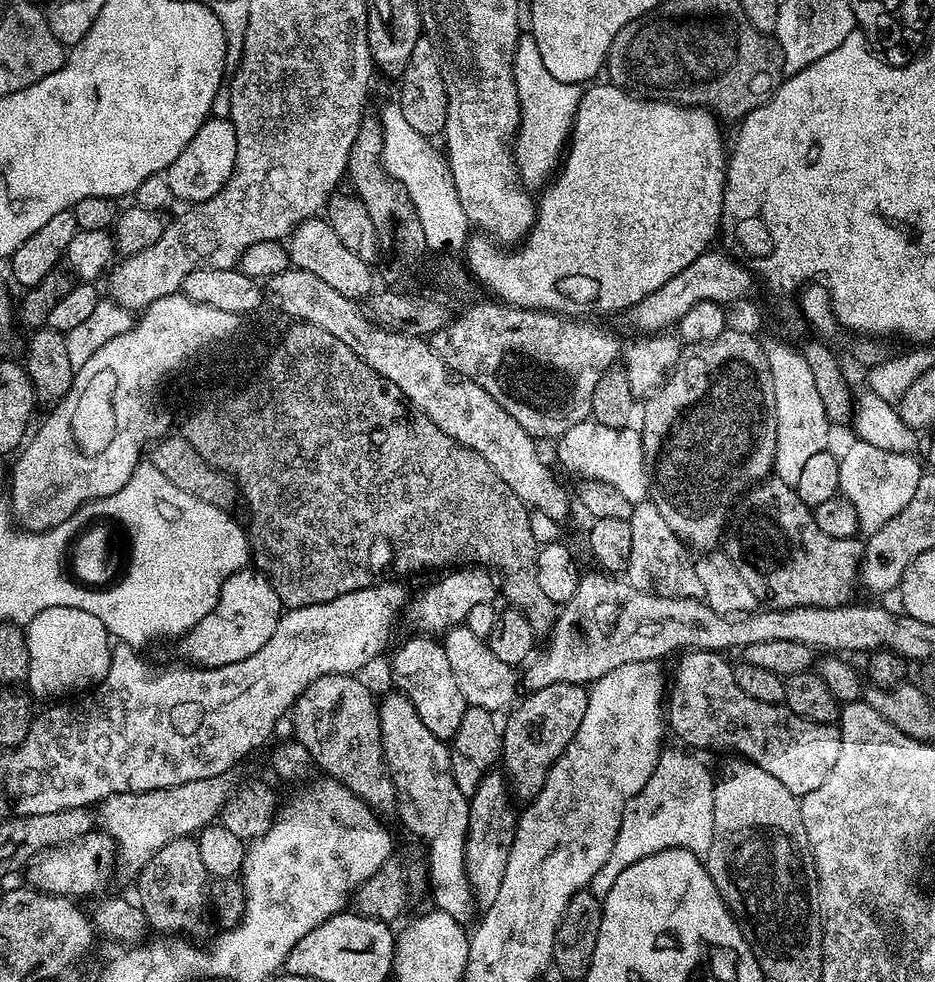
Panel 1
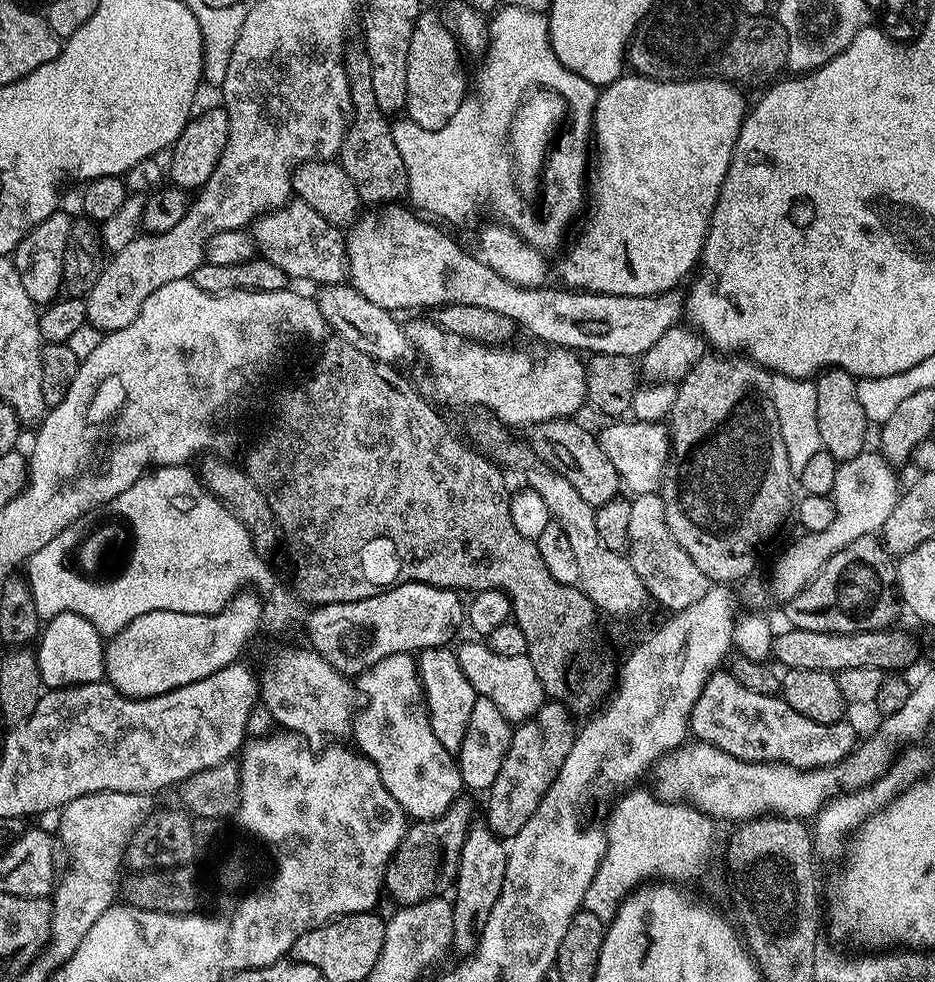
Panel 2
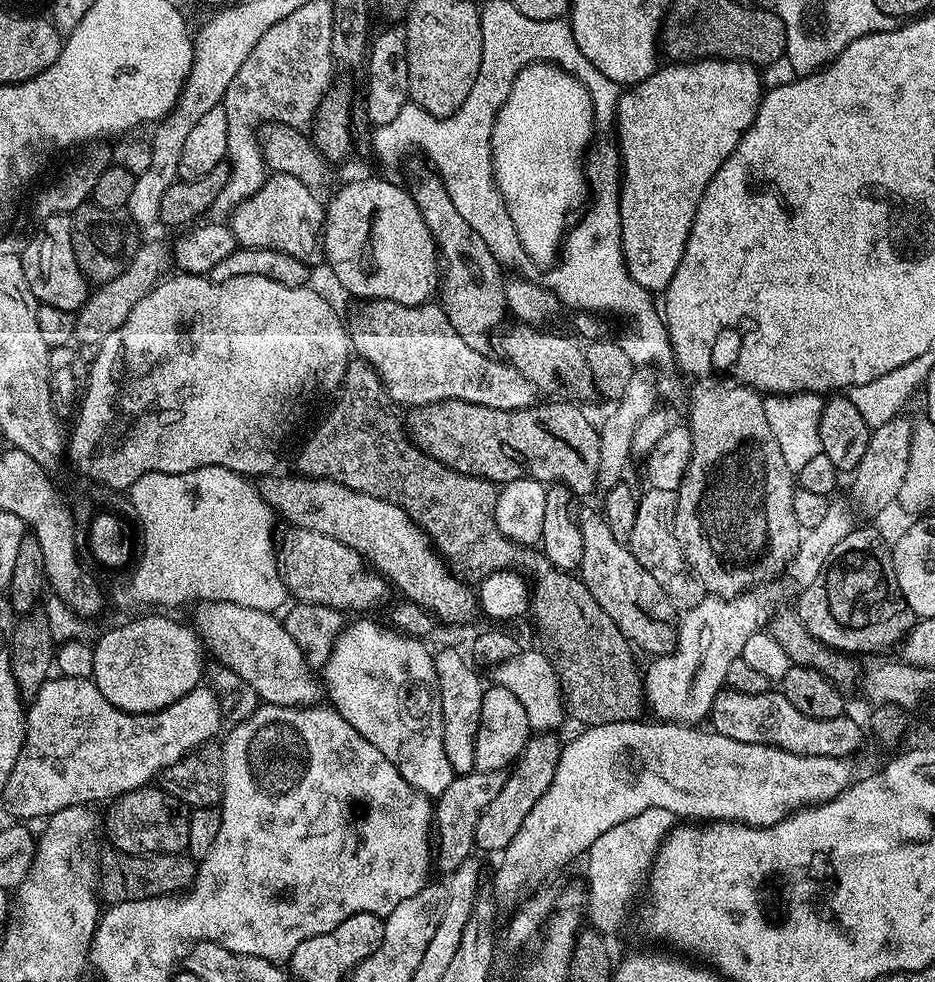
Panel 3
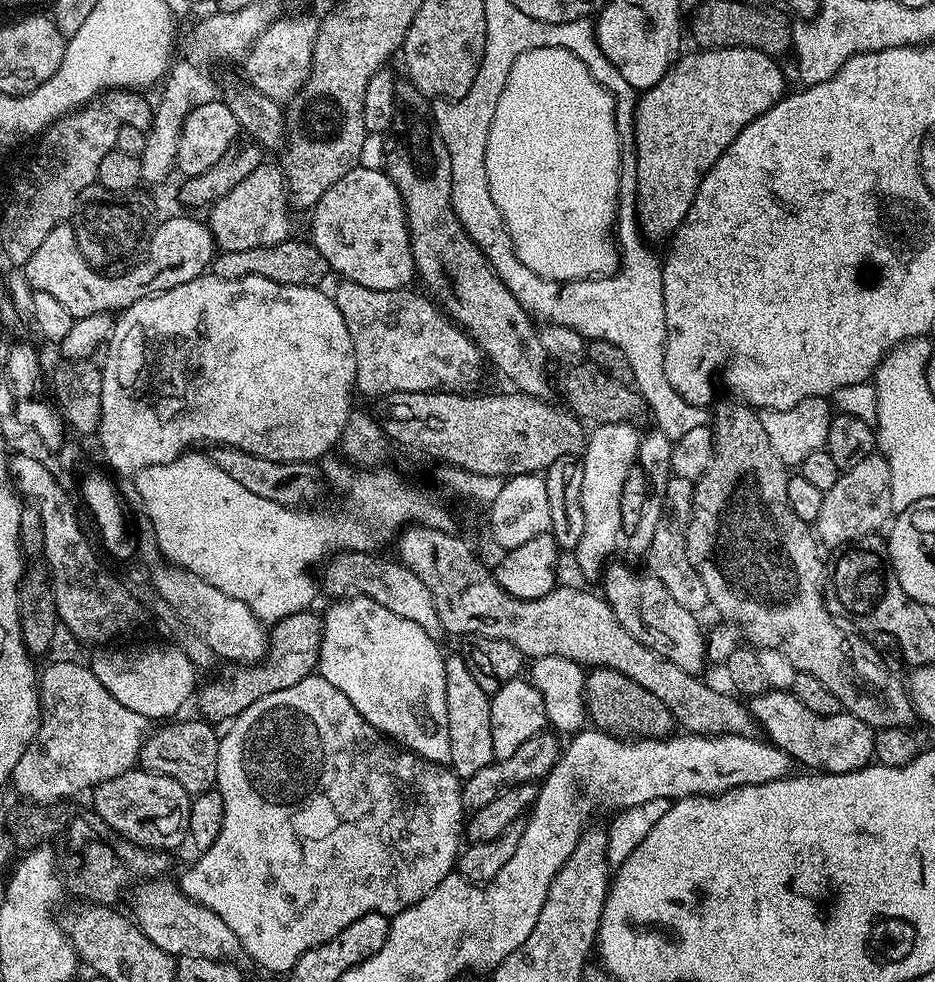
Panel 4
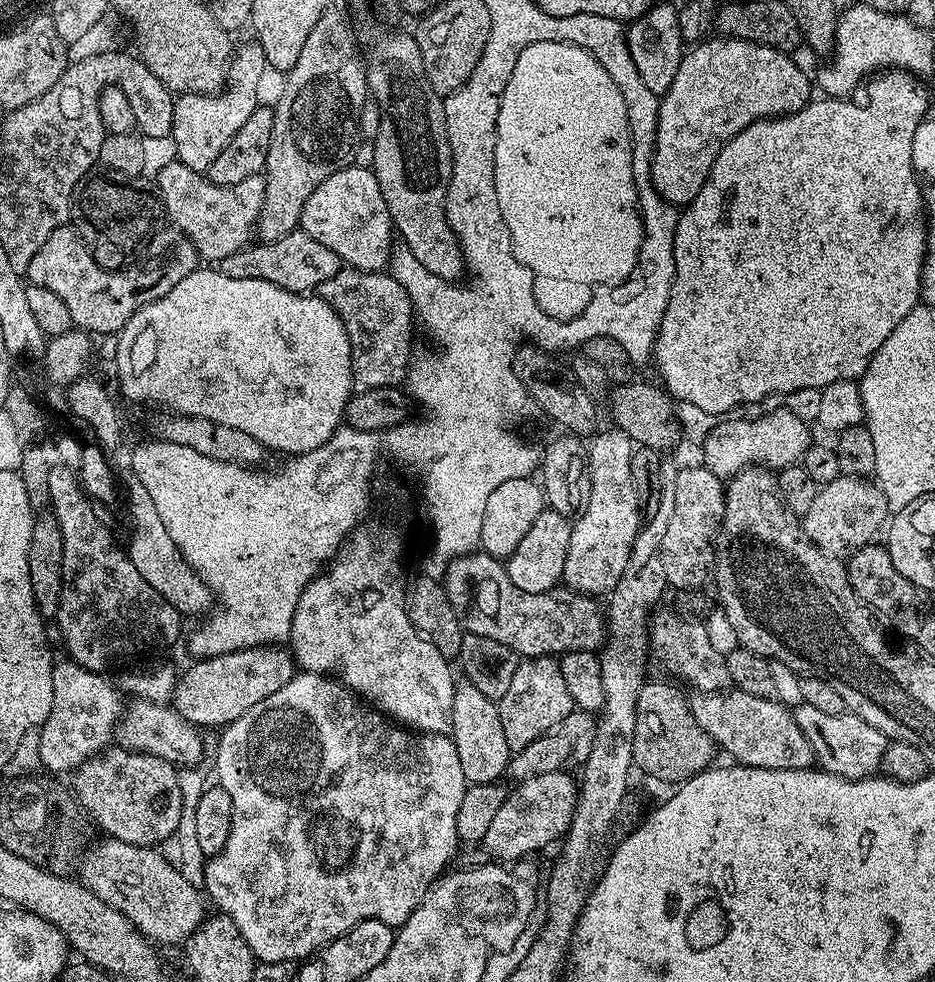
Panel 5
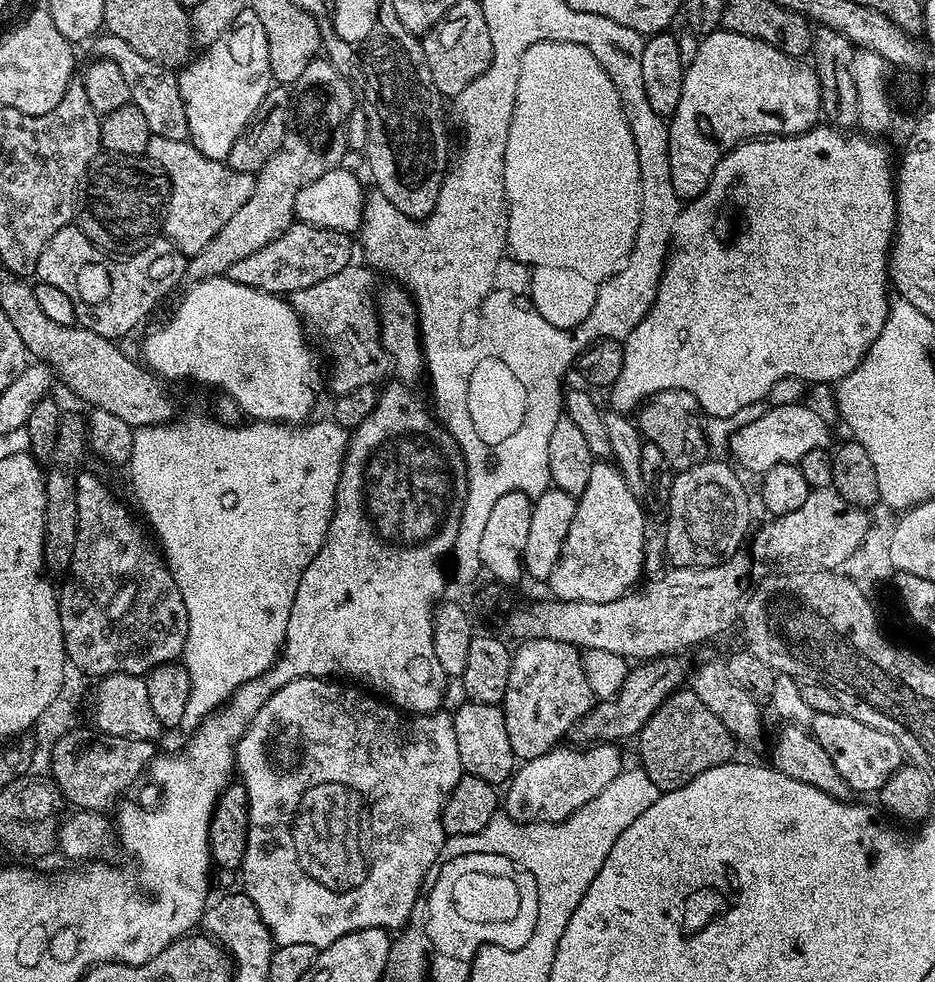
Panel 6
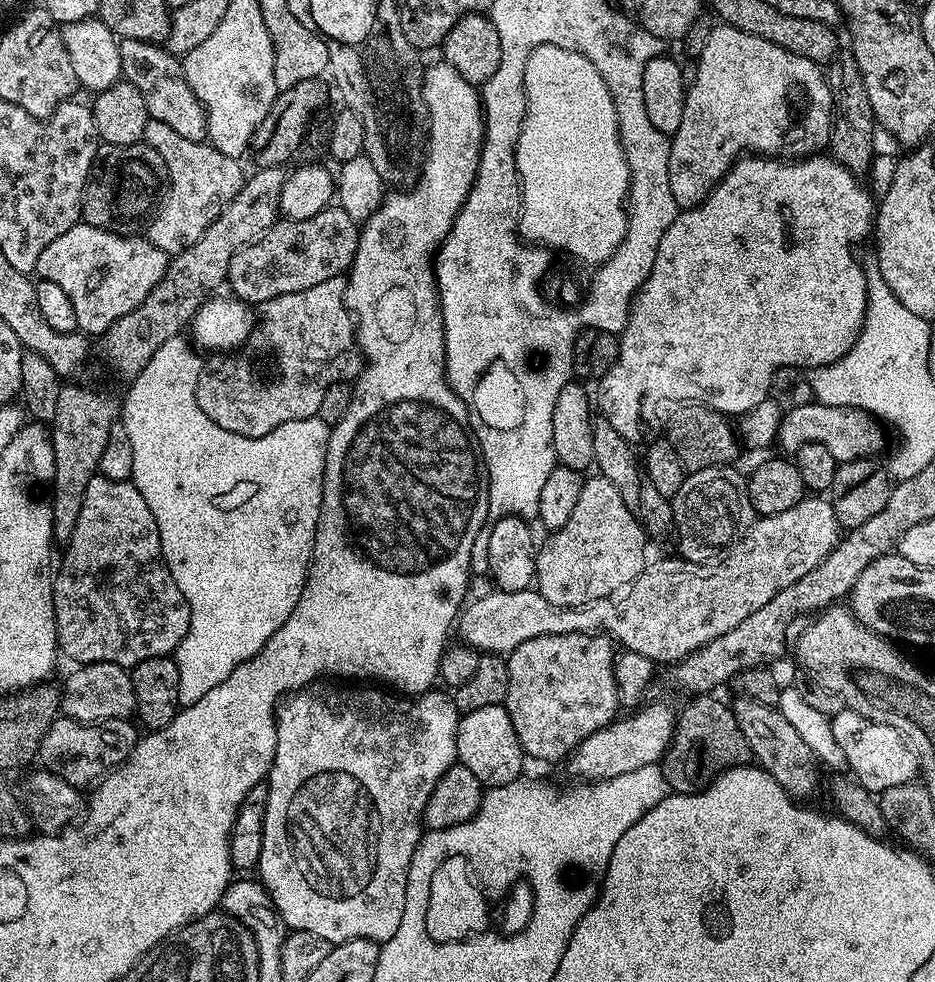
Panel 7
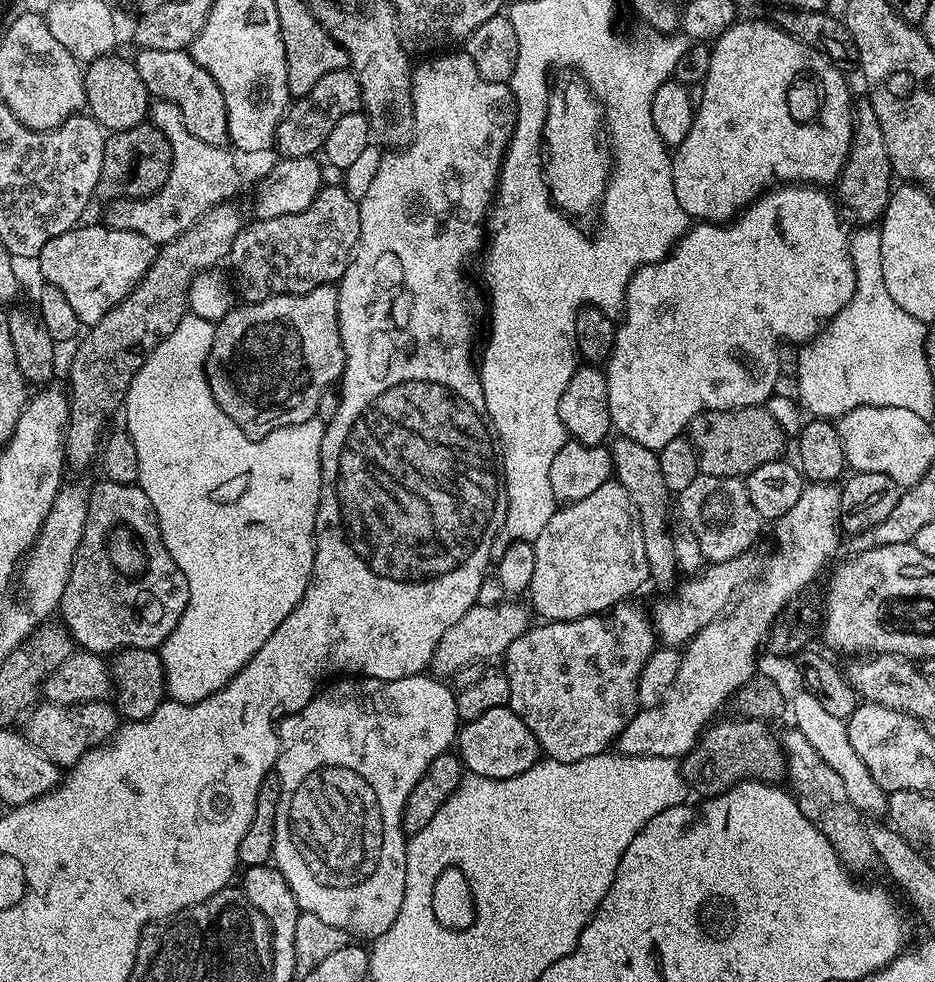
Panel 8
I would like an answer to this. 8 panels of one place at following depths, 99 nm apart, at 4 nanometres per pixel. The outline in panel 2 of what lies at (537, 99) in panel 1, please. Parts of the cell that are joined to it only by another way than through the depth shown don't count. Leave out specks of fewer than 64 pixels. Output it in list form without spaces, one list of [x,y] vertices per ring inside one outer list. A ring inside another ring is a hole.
[[[511,2],[497,7],[491,17],[488,25],[488,46],[482,59],[484,65],[480,68],[480,77],[474,80],[474,94],[465,99],[458,114],[454,114],[454,118],[446,122],[446,126],[438,130],[426,130],[407,118],[397,119],[391,125],[394,144],[402,156],[408,175],[406,196],[408,200],[413,200],[411,203],[421,213],[431,214],[433,217],[445,216],[452,224],[474,219],[480,204],[485,204],[496,215],[493,217],[497,221],[514,229],[528,244],[534,244],[544,250],[547,249],[547,244],[556,244],[563,238],[572,215],[584,204],[584,175],[587,172],[589,175],[590,172],[590,145],[594,140],[592,115],[596,109],[598,88],[586,78],[574,74],[571,68],[562,66],[562,62],[558,62],[550,42],[548,18],[545,13],[526,10],[522,6],[514,6]],[[541,89],[556,92],[567,101],[572,100],[572,132],[564,136],[564,144],[560,144],[560,152],[556,152],[556,164],[548,164],[548,208],[544,208],[544,216],[532,216],[532,212],[528,212],[521,185],[518,183],[518,173],[510,151],[510,137],[512,123],[517,110],[524,102],[524,97],[533,90]]]

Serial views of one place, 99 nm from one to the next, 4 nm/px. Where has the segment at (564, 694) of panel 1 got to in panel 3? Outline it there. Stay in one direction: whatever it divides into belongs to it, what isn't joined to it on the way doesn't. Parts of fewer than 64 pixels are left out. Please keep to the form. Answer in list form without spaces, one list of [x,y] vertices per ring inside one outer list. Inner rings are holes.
[[[536,734],[528,739],[522,754],[508,772],[502,790],[498,790],[494,802],[490,802],[490,806],[482,810],[482,818],[478,818],[478,830],[474,830],[474,838],[479,851],[500,854],[510,846],[510,842],[514,842],[514,834],[522,830],[522,822],[526,822],[538,798],[542,798],[542,794],[550,790],[550,782],[554,782],[554,770],[558,770],[561,747],[562,740],[556,734]]]

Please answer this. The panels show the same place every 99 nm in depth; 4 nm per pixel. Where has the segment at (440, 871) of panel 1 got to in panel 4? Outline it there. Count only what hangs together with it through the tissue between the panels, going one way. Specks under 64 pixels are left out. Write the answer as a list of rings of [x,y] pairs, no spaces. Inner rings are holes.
[[[359,594],[340,598],[322,612],[324,633],[320,643],[318,674],[338,686],[354,702],[354,710],[370,722],[389,741],[415,752],[431,764],[447,765],[450,761],[450,722],[446,714],[445,653],[440,653],[437,641],[414,622],[398,618],[386,606]]]

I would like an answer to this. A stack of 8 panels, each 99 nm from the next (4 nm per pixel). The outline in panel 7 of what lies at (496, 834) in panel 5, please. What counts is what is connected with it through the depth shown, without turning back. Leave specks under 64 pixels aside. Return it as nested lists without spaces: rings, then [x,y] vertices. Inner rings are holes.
[[[650,704],[643,708],[628,714],[625,720],[613,720],[576,747],[576,751],[566,761],[569,774],[576,776],[572,778],[584,782],[609,780],[618,778],[618,774],[630,774],[630,770],[642,770],[642,766],[660,764],[664,759],[664,751],[676,733],[678,712],[668,704]]]

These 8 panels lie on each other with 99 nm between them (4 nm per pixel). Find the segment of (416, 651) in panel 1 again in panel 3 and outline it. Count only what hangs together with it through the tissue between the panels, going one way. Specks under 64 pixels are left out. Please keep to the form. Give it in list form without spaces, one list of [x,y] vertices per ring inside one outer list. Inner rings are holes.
[[[444,648],[440,653],[437,651],[434,656],[436,681],[442,702],[442,722],[444,723],[442,726],[442,746],[446,746],[446,759],[450,761],[453,773],[457,776],[474,769],[474,738],[478,738],[478,722],[482,714],[482,694],[486,687],[485,681],[480,681],[479,674],[475,672],[477,669],[470,663],[469,657],[465,653],[464,656],[452,648]]]

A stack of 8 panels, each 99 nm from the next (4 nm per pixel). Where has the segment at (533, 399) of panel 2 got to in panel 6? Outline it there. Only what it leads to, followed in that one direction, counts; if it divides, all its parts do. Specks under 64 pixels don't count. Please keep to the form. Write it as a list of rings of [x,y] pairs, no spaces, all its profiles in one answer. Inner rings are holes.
[[[359,263],[348,264],[338,270],[338,274],[322,278],[322,282],[314,282],[314,286],[306,286],[306,290],[298,290],[290,296],[292,309],[300,315],[300,323],[313,337],[316,335],[328,351],[332,373],[329,376],[327,373],[326,388],[332,391],[333,397],[350,394],[350,390],[358,390],[358,386],[379,385],[385,379],[383,376],[390,372],[390,357],[380,340],[380,318],[373,296],[378,288],[377,273]]]

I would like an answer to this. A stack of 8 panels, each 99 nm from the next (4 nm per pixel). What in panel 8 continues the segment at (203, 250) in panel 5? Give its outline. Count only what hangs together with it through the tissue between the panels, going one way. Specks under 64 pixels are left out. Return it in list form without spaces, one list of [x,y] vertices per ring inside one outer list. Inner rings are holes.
[[[153,99],[148,109],[147,119],[155,128],[160,128],[162,134],[166,134],[172,151],[172,169],[162,190],[158,190],[153,196],[147,196],[145,200],[111,201],[107,205],[106,224],[109,228],[137,232],[146,237],[150,243],[163,246],[181,236],[186,230],[190,230],[202,218],[202,214],[206,214],[214,206],[229,203],[233,199],[232,195],[240,188],[240,172],[236,169],[235,158],[237,157],[227,147],[215,148],[213,144],[202,142],[202,138],[194,138],[194,134],[186,130],[186,122],[182,118],[180,108],[174,106],[174,102]]]

